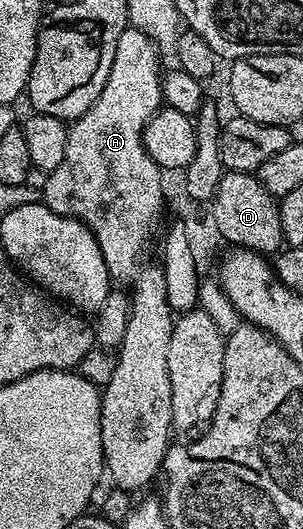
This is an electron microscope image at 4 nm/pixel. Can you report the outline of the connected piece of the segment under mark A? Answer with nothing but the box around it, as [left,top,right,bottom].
[44,27,175,491]

